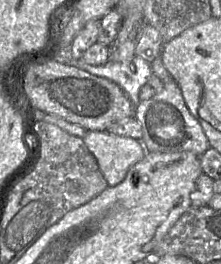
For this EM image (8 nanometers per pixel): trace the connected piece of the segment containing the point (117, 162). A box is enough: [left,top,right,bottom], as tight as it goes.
[82,131,147,187]

